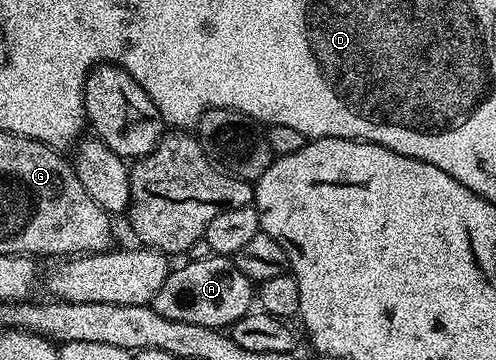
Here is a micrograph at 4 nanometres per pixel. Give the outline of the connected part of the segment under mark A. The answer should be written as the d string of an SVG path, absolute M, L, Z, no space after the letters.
M213 254L206 261L184 262L181 268L173 267L168 273L166 282L162 282L162 290L152 299L150 305L155 312L162 314L162 318L170 318L178 322L194 322L194 326L227 329L241 320L246 313L254 308L254 282L242 270L238 270L229 257Z

